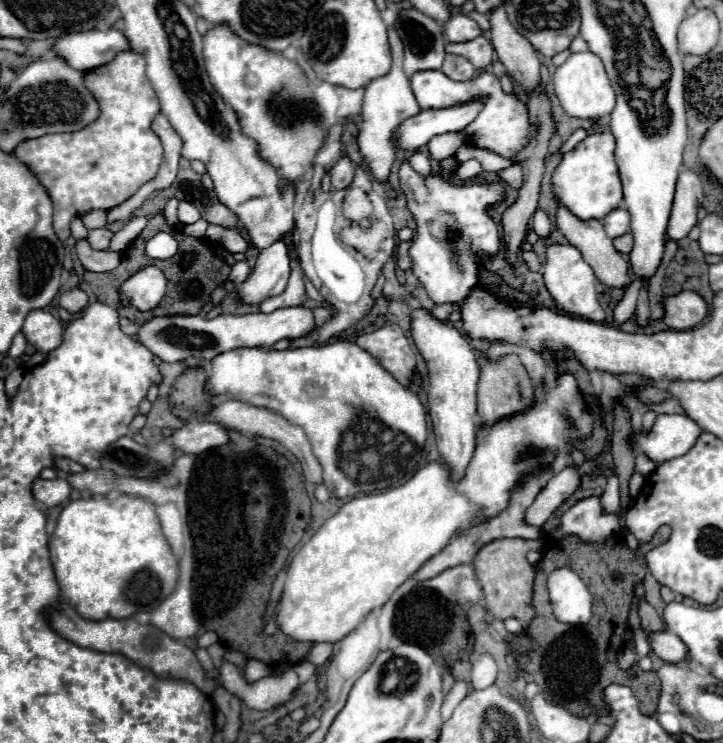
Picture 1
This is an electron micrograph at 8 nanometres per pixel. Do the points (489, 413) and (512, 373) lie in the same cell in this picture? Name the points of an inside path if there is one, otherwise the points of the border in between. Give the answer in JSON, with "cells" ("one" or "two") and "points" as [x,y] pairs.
{"cells":"one","points":[[489,412]]}

